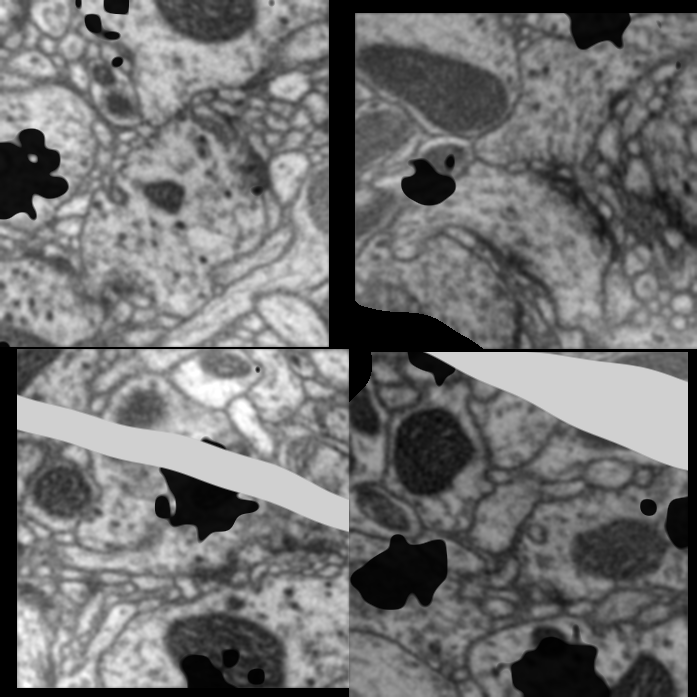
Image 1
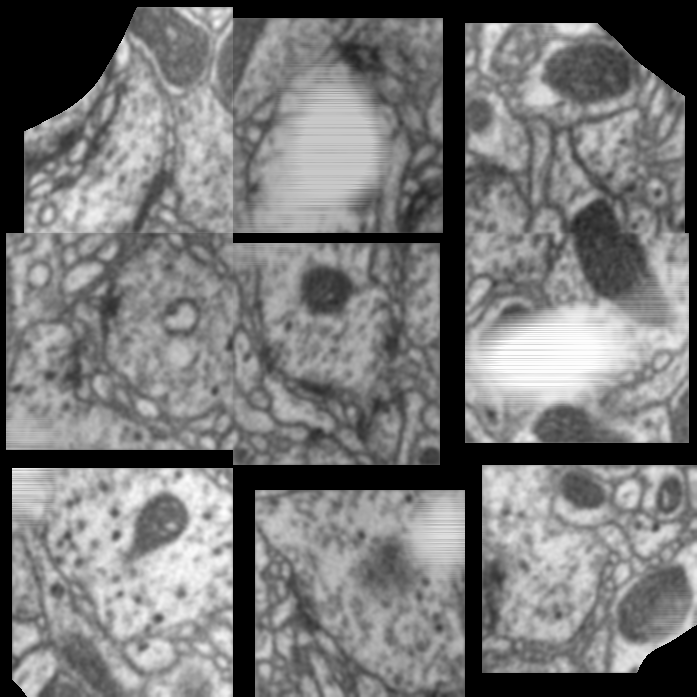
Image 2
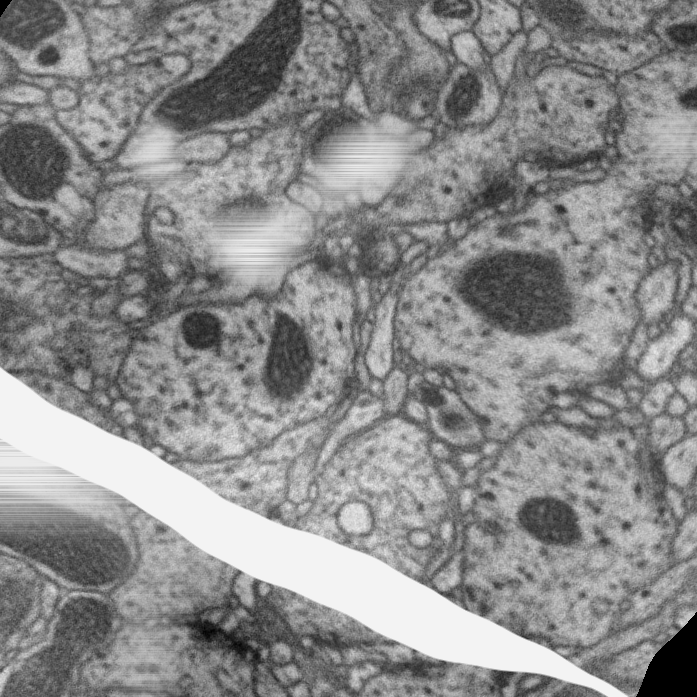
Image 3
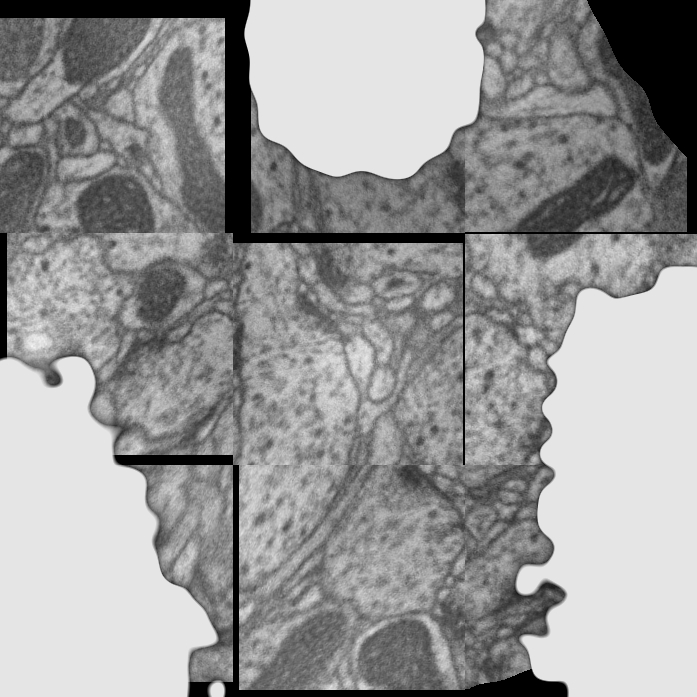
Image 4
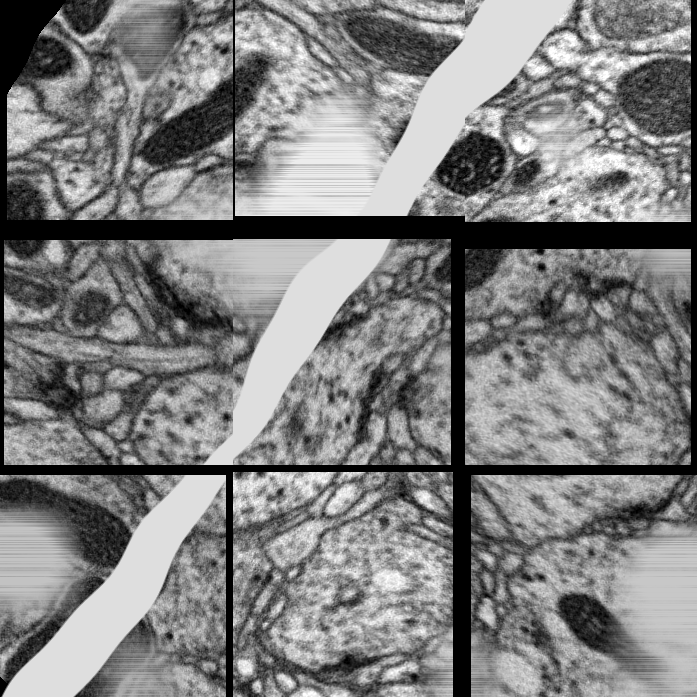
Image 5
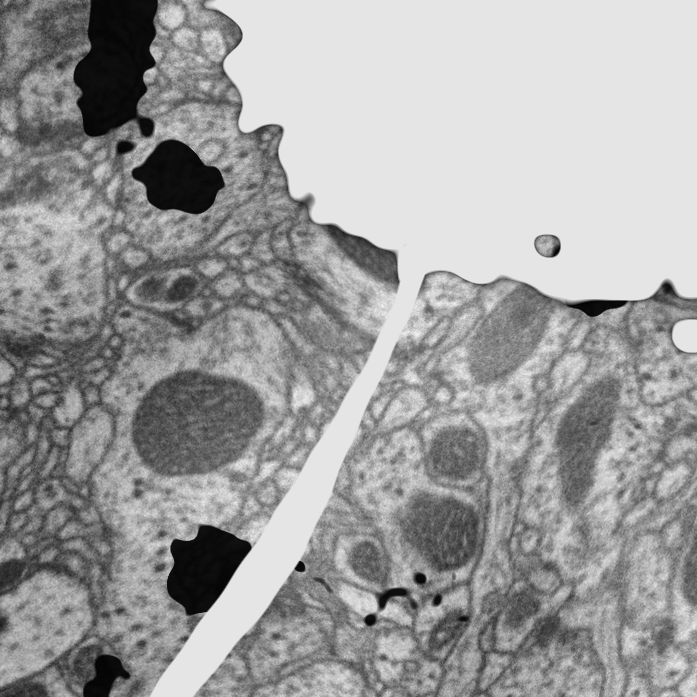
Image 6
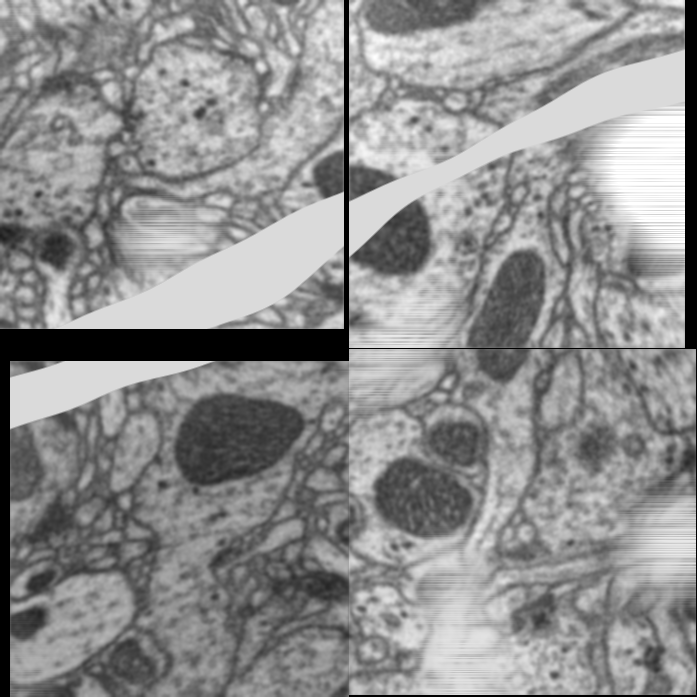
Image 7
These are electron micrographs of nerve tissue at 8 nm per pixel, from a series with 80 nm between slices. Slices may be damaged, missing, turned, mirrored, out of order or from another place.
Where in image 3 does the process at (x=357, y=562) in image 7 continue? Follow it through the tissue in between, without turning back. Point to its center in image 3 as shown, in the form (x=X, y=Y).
(x=466, y=47)

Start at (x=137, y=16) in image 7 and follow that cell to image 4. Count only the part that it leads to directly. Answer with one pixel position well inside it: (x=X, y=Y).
(x=551, y=213)

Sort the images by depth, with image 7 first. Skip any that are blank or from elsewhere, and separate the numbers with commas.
7, 6, 1, 3, 2, 5, 4

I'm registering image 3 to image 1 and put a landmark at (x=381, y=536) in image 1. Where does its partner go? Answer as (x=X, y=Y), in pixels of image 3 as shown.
(x=13, y=252)

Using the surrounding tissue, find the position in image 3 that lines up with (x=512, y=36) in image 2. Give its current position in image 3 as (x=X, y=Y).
(x=15, y=233)

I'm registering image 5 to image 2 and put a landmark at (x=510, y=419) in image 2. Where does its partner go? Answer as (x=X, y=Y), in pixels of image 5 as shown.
(x=460, y=211)

